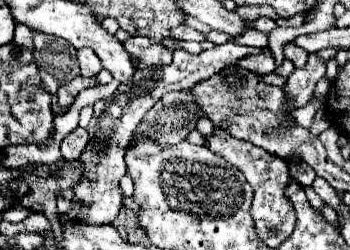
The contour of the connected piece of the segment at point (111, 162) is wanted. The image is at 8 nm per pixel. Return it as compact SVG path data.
M228 40L222 46L214 46L212 50L204 50L200 54L190 54L182 48L174 52L174 60L168 66L154 66L152 70L136 70L132 80L120 84L114 96L100 100L94 104L94 116L88 124L88 132L92 132L92 142L86 146L82 158L84 176L82 182L74 186L76 198L74 208L68 214L74 214L76 220L86 220L88 224L108 224L118 216L122 206L122 192L120 192L120 178L126 174L124 154L134 136L134 128L142 122L144 114L166 94L172 90L190 90L196 84L208 80L210 76L222 72L226 66L234 64L236 60L258 54L262 48L242 46L234 40Z

